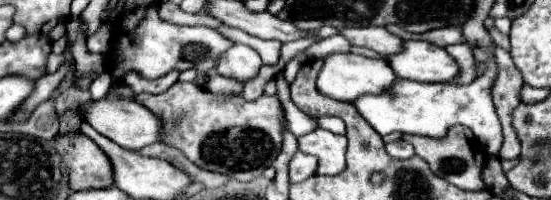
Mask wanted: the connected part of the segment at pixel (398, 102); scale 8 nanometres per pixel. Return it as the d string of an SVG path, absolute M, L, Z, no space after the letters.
M474 48L472 52L476 61L486 64L486 74L466 86L456 86L452 82L422 84L422 82L398 78L388 88L388 92L362 94L352 104L356 106L360 116L380 136L386 136L392 132L402 132L402 134L420 134L420 136L440 138L446 134L446 130L450 126L464 124L474 132L474 136L480 140L480 144L486 148L486 152L490 156L498 158L498 152L502 148L502 126L496 116L494 104L492 104L492 94L490 94L490 84L497 75L497 65L494 56L484 48Z

